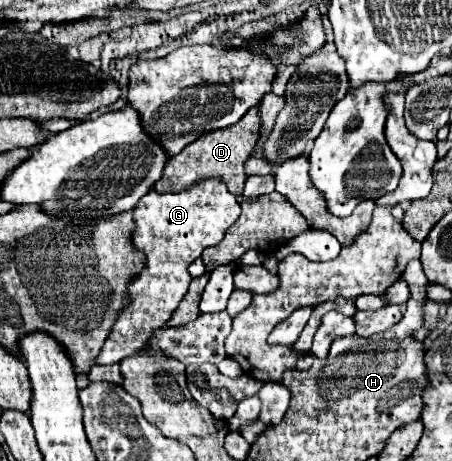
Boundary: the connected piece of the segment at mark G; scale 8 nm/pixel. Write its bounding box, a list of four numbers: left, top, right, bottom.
[96,178,240,364]

